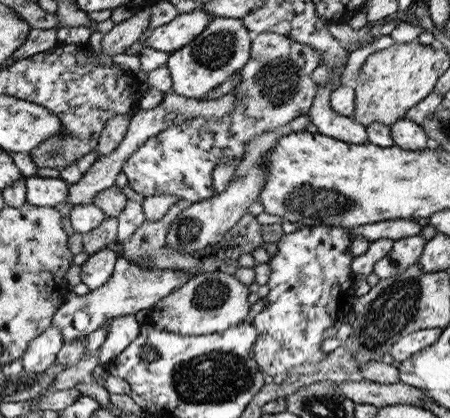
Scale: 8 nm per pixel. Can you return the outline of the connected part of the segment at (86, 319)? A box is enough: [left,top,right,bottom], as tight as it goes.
[51,254,193,343]

